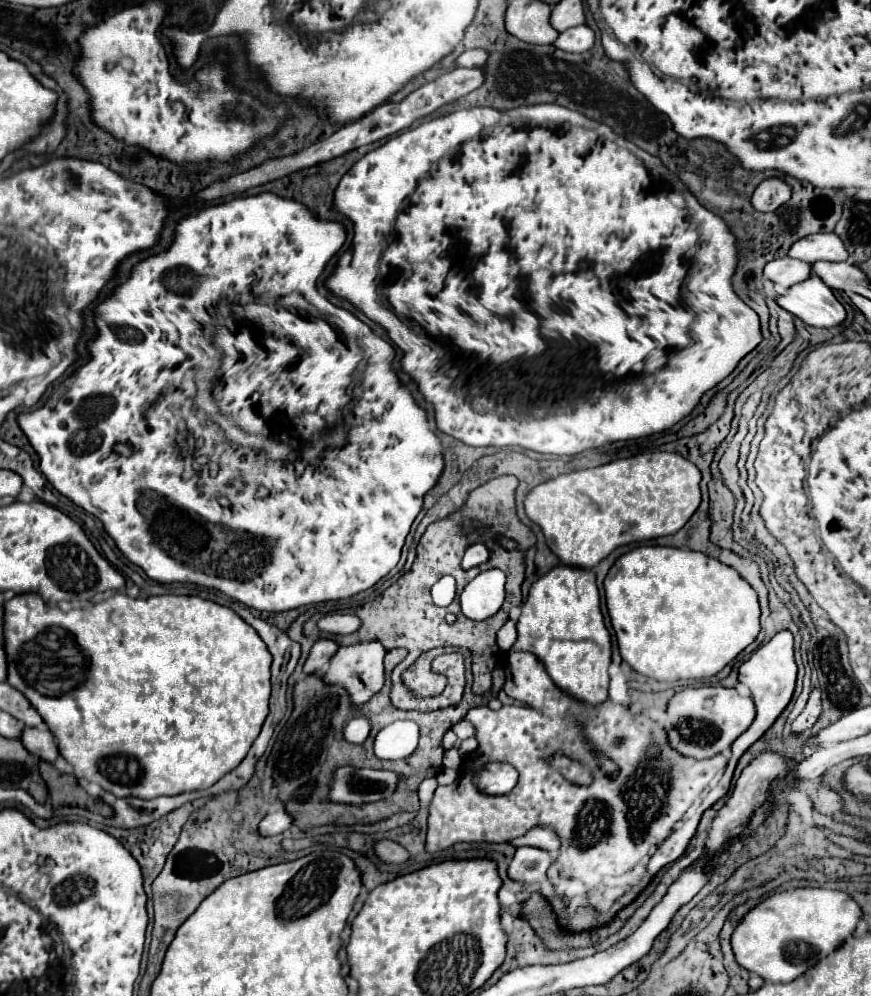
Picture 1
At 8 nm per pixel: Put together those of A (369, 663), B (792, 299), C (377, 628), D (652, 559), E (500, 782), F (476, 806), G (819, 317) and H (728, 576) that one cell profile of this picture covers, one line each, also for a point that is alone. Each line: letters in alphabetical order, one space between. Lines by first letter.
A
B G
C
D H
E
F

